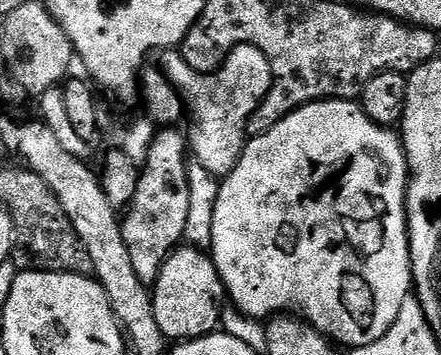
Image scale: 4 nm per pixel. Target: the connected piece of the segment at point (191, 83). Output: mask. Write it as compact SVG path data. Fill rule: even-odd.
M238 44L224 58L223 62L211 72L195 70L186 64L183 53L179 49L163 51L159 55L159 69L172 83L172 87L180 94L184 101L187 117L192 117L192 127L186 130L186 142L190 147L190 154L196 157L196 162L208 174L213 174L216 180L223 180L244 155L244 148L249 141L248 121L255 110L260 107L260 101L270 92L272 87L272 62L256 46Z

